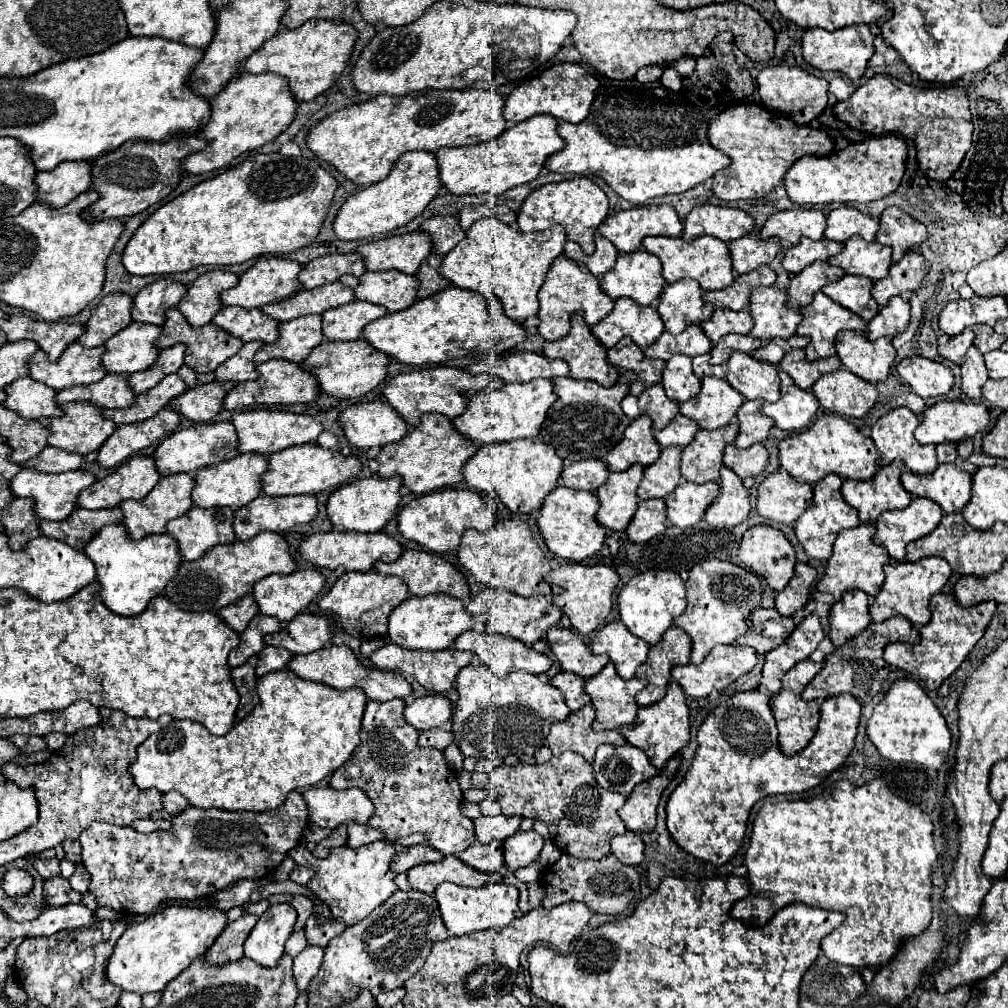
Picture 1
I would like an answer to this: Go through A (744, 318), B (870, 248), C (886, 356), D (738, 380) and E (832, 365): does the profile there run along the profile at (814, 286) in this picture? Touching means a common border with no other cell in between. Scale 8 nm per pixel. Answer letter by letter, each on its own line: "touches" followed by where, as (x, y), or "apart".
A: apart
B: touches (836, 266)
C: apart
D: apart
E: apart

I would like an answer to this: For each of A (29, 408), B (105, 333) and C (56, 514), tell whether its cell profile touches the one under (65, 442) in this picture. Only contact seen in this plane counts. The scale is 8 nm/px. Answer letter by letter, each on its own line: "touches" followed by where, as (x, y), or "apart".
A: touches (60, 415)
B: apart
C: apart

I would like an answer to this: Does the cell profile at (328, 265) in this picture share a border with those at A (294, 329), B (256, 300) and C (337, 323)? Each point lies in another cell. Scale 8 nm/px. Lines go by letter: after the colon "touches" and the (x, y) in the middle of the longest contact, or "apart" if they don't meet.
A: apart
B: touches (299, 279)
C: apart

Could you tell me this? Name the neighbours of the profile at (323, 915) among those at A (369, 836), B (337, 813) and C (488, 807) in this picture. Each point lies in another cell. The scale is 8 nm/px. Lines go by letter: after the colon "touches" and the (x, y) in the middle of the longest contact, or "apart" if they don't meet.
A: apart
B: apart
C: apart

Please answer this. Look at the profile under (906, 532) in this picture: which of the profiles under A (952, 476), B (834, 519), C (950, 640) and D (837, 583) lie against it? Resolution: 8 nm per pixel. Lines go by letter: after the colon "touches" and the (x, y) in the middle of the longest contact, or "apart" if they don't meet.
A: touches (933, 501)
B: apart
C: apart
D: touches (881, 544)

